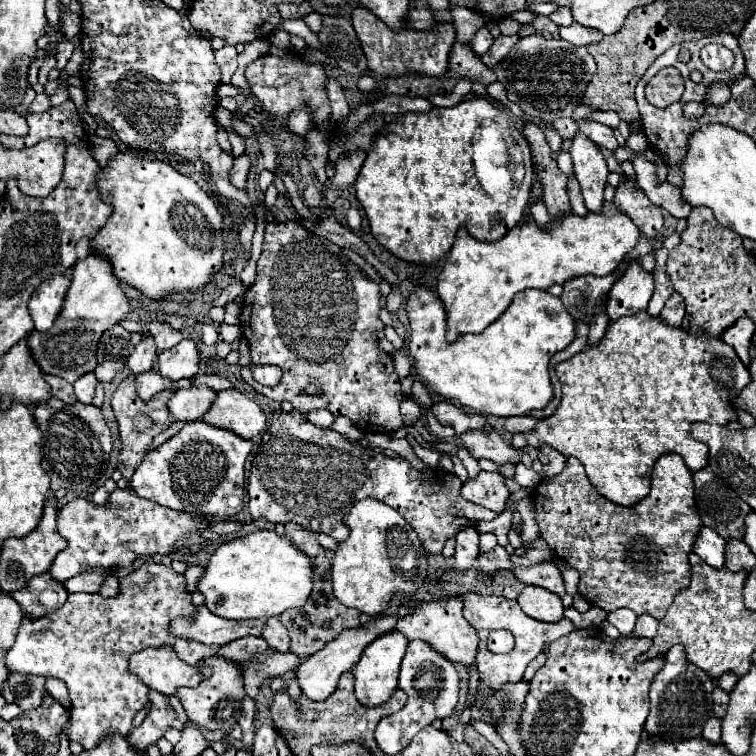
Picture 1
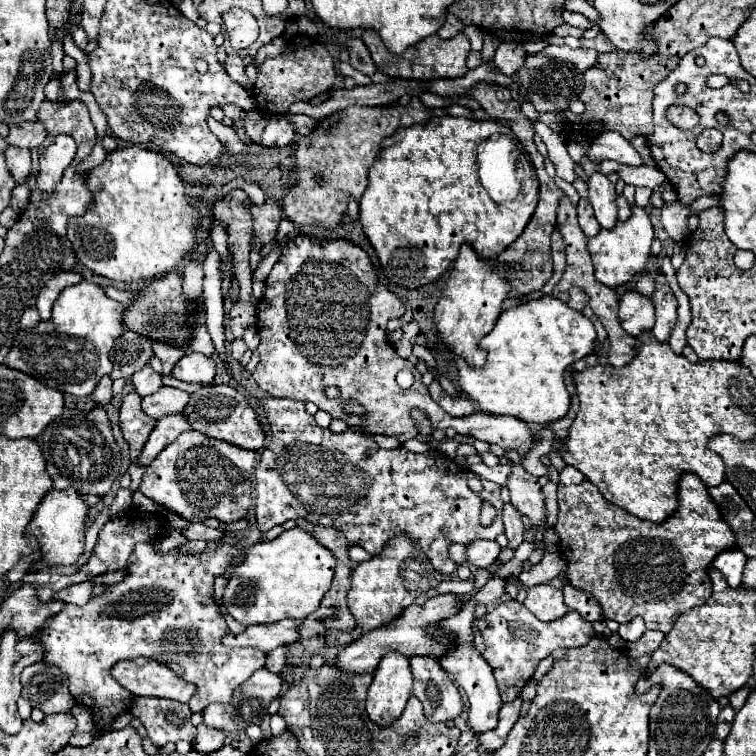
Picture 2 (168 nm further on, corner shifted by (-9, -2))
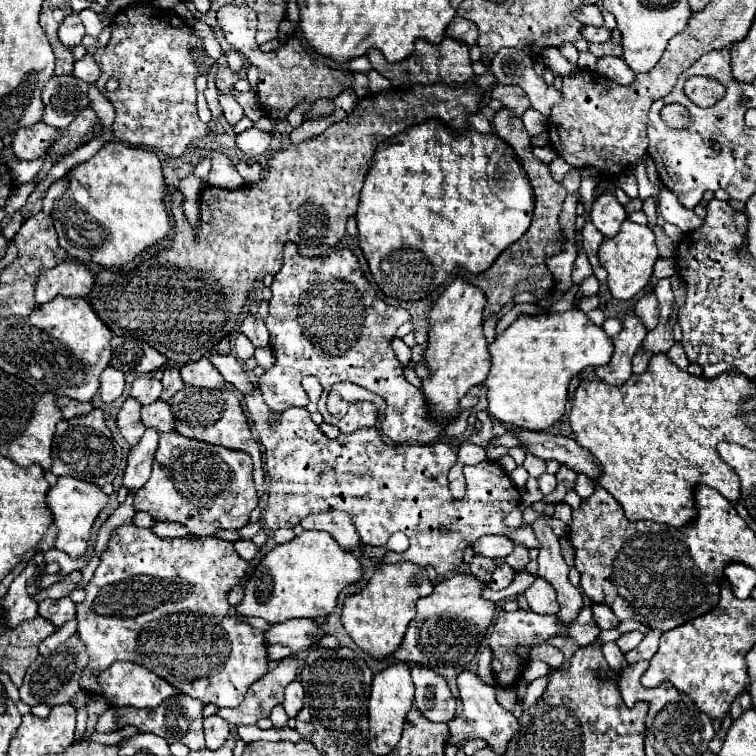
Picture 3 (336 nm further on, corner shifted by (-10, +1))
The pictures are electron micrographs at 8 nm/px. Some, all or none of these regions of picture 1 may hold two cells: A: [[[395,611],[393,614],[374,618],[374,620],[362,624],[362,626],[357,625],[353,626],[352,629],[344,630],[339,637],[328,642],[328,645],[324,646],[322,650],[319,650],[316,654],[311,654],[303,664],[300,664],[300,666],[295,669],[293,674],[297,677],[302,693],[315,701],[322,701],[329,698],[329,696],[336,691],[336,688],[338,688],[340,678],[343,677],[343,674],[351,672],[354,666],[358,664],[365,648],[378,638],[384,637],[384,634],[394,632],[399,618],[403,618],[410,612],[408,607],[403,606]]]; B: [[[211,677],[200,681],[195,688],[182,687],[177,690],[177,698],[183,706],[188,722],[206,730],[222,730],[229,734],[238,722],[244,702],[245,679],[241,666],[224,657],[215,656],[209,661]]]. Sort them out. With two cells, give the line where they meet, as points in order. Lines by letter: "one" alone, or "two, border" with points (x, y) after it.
A: one
B: one

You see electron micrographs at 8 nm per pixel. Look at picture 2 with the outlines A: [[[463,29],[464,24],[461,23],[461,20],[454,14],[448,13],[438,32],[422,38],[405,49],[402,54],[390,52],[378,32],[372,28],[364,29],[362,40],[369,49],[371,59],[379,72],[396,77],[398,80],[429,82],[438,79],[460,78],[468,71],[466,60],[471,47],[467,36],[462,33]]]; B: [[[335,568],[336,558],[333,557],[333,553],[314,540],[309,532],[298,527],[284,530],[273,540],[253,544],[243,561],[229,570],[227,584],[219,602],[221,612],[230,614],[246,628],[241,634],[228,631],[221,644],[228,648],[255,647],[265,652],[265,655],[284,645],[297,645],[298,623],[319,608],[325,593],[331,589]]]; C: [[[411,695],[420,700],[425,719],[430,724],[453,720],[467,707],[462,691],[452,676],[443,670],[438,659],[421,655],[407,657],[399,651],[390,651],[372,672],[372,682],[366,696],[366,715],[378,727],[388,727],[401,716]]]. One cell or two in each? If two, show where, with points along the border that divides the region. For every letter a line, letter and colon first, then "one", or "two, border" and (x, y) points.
A: two, border (435, 33), (443, 38), (451, 37), (458, 32), (461, 33)
B: two, border (298, 622), (294, 618), (283, 618), (272, 623), (258, 623), (246, 627)
C: two, border (410, 657), (409, 666), (413, 681), (411, 687), (412, 694)

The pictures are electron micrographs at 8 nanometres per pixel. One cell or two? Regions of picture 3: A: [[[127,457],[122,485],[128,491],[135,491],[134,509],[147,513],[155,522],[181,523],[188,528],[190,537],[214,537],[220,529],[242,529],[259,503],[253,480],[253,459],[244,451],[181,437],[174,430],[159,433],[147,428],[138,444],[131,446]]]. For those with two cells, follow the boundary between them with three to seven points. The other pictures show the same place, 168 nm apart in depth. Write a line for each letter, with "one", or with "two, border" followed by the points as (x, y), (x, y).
A: two, border (159, 433), (149, 477), (135, 492)

